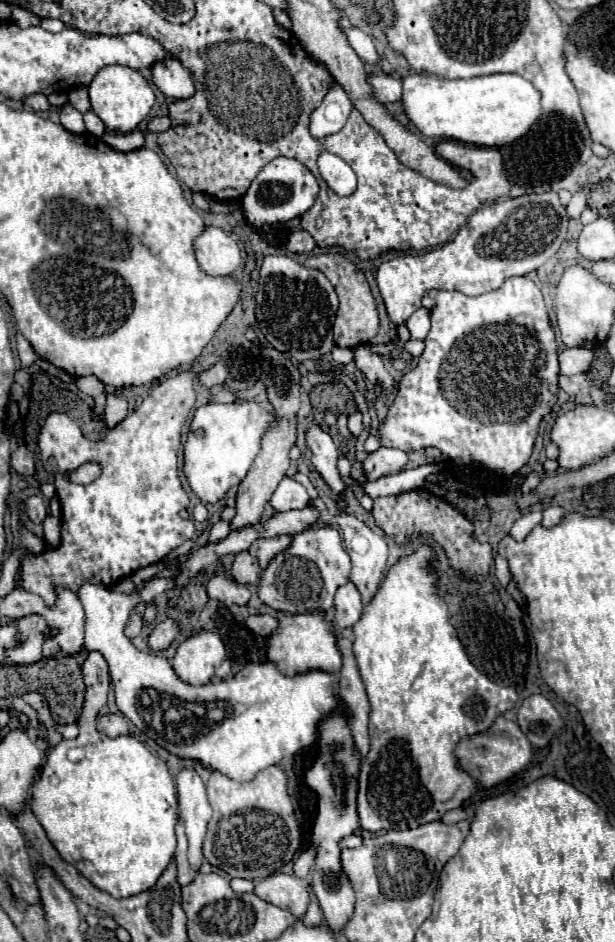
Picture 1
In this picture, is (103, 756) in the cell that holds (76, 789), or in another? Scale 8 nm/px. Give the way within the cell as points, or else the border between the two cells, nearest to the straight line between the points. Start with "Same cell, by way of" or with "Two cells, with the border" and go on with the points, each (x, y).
Same cell, by way of (88, 768)

